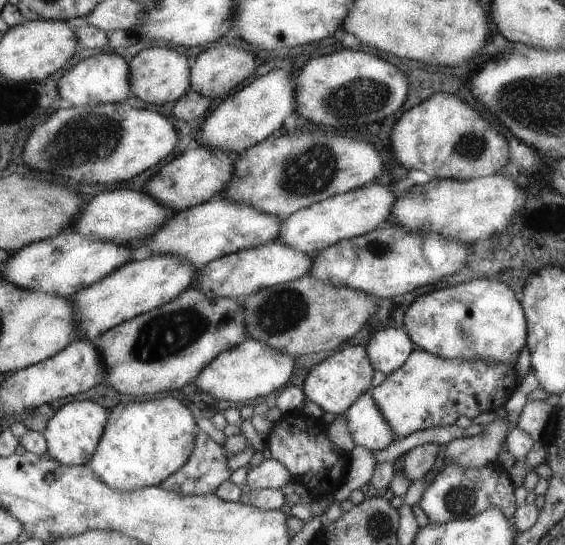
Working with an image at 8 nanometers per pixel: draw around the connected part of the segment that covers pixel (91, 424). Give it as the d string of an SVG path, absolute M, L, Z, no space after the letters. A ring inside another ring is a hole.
M74 400L67 403L52 417L44 433L49 443L48 452L63 464L70 464L71 466L88 464L94 457L100 440L103 439L109 416L109 410L91 400Z

